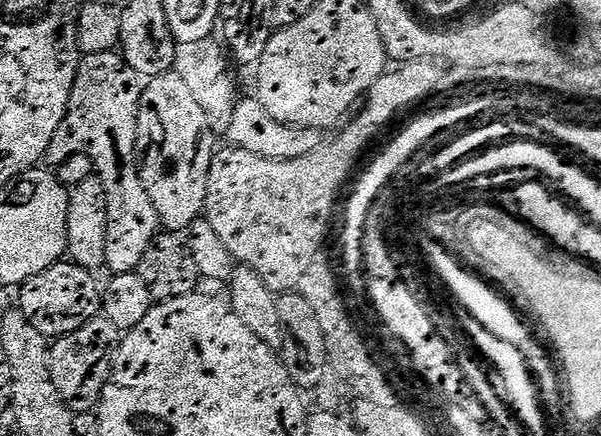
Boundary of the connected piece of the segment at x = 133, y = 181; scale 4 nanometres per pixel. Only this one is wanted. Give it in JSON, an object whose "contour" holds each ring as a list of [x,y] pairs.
{"contour":[[[102,161],[97,176],[108,193],[106,268],[112,274],[133,273],[142,266],[147,249],[160,232],[157,207],[143,186],[141,161]]]}

